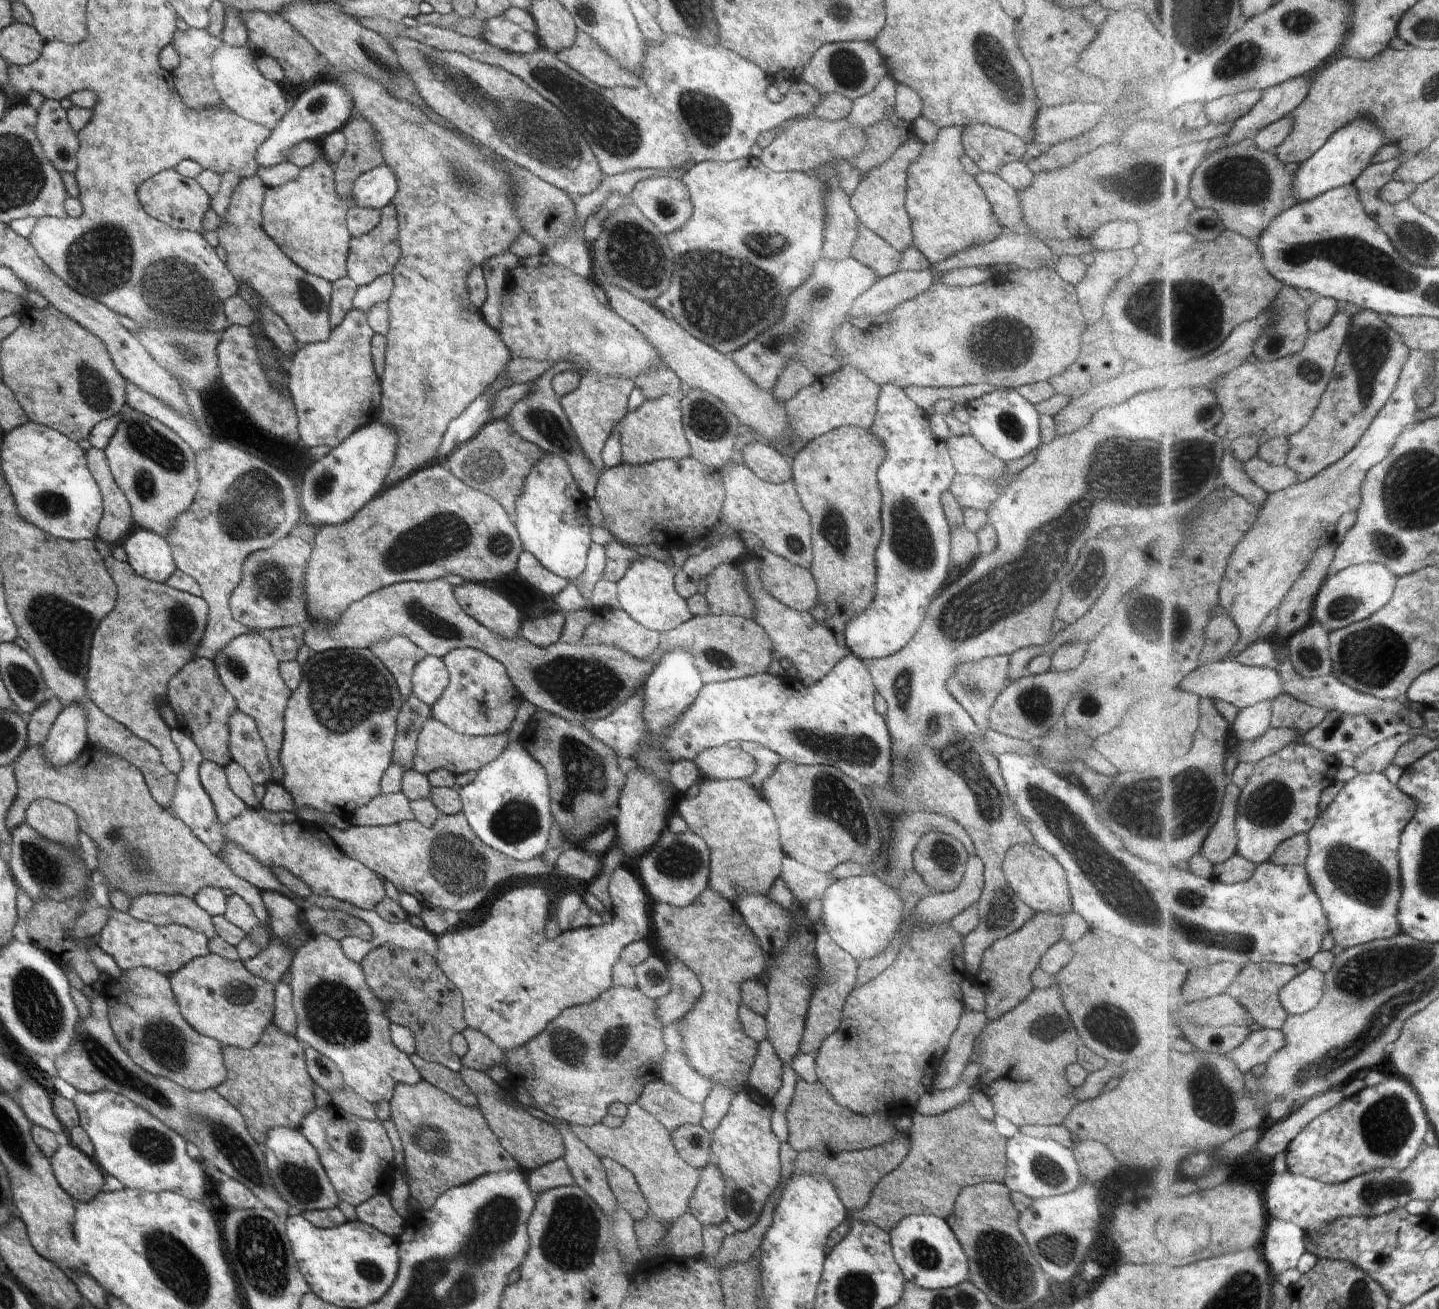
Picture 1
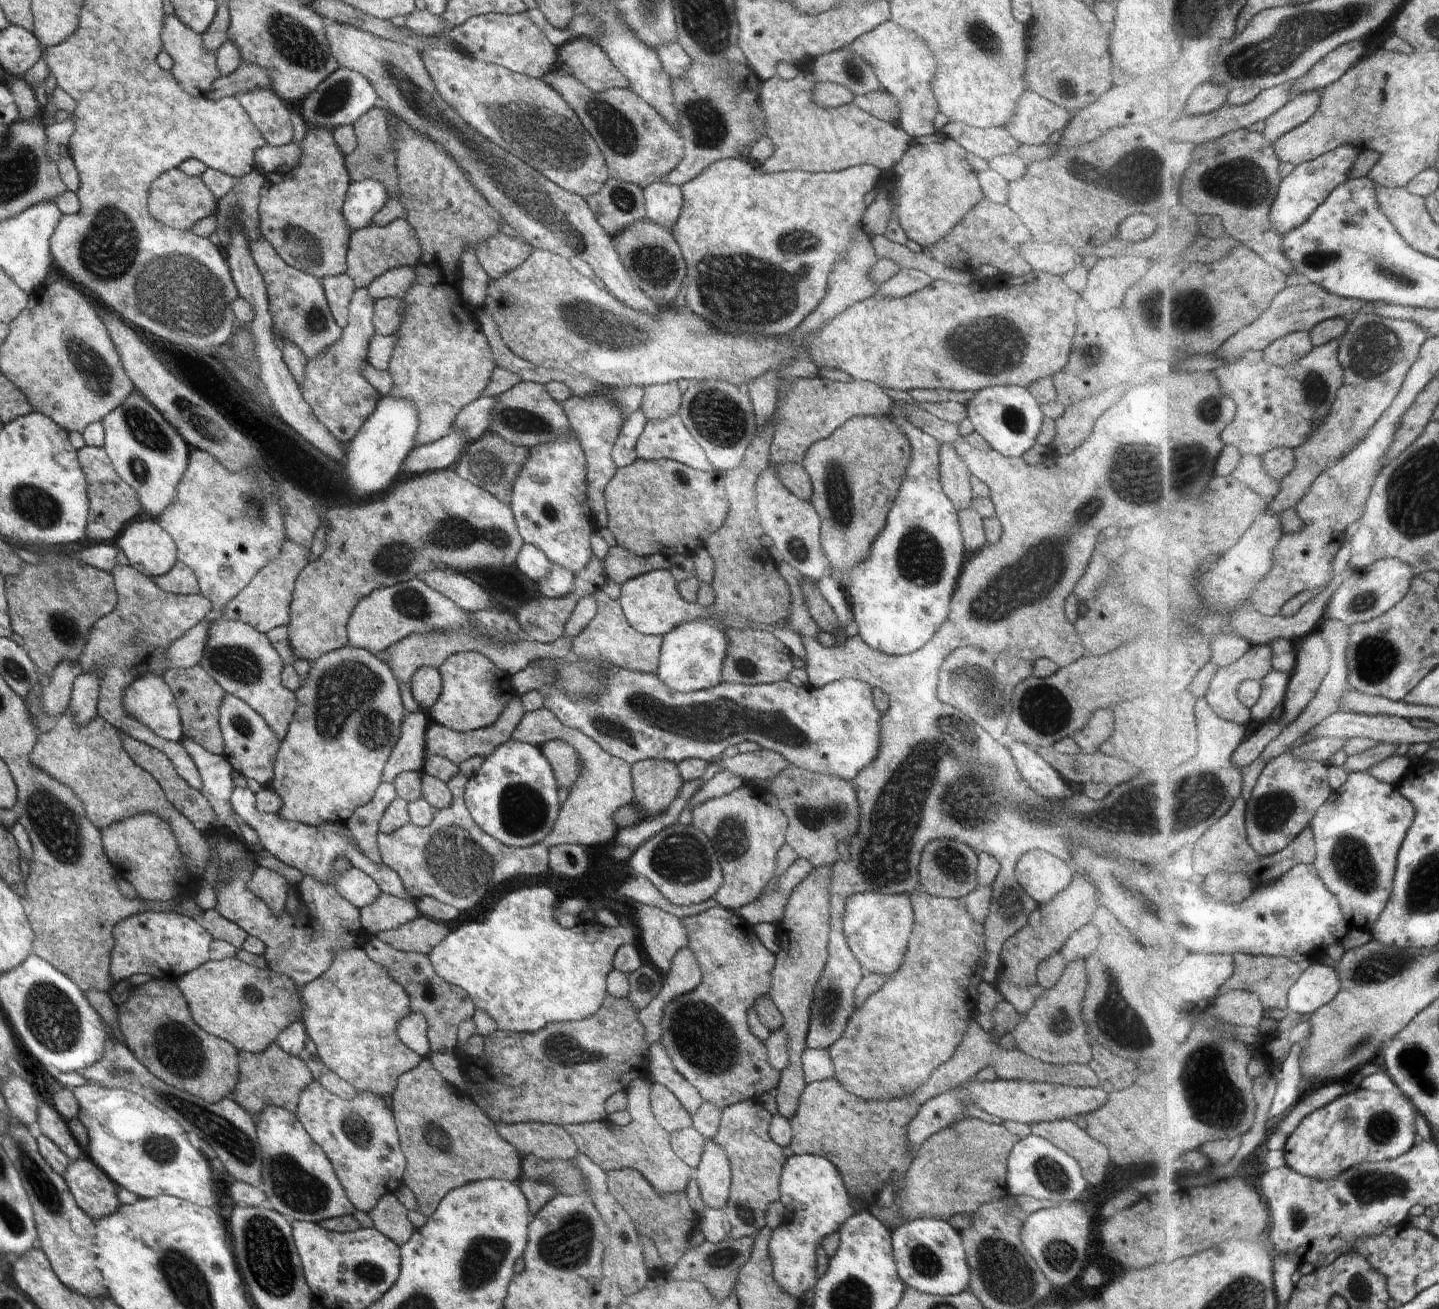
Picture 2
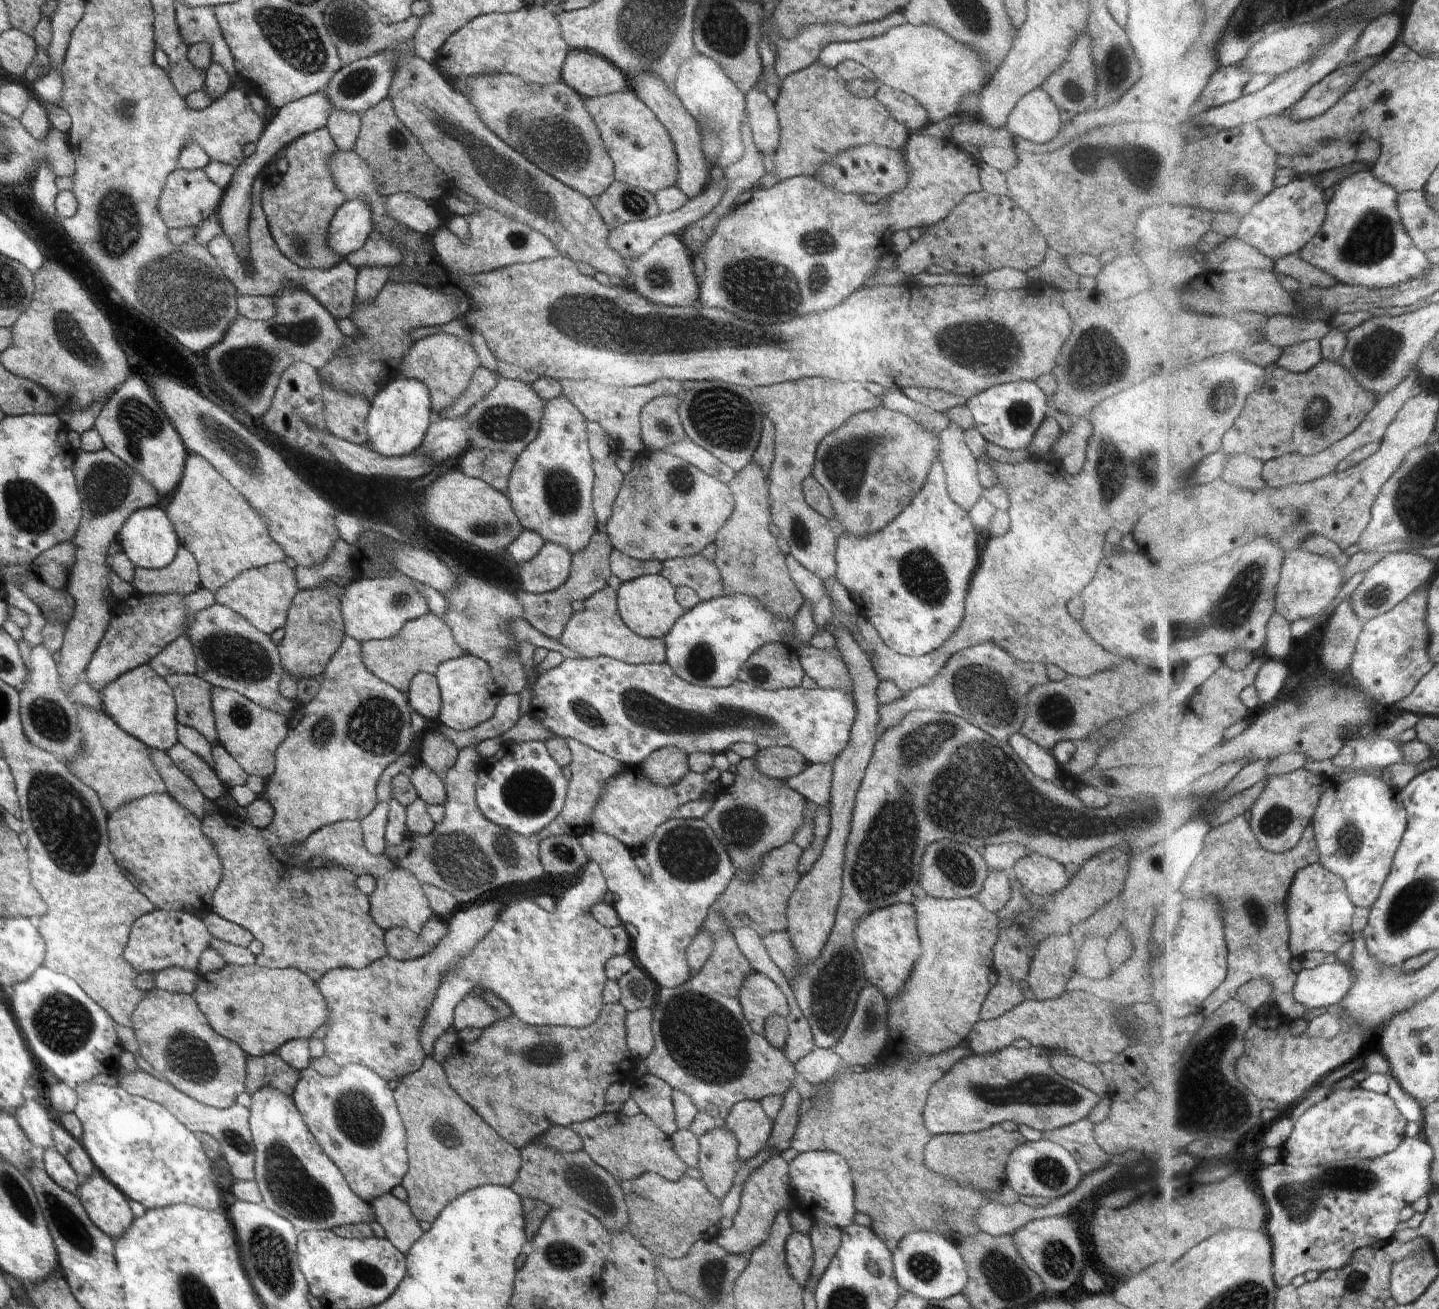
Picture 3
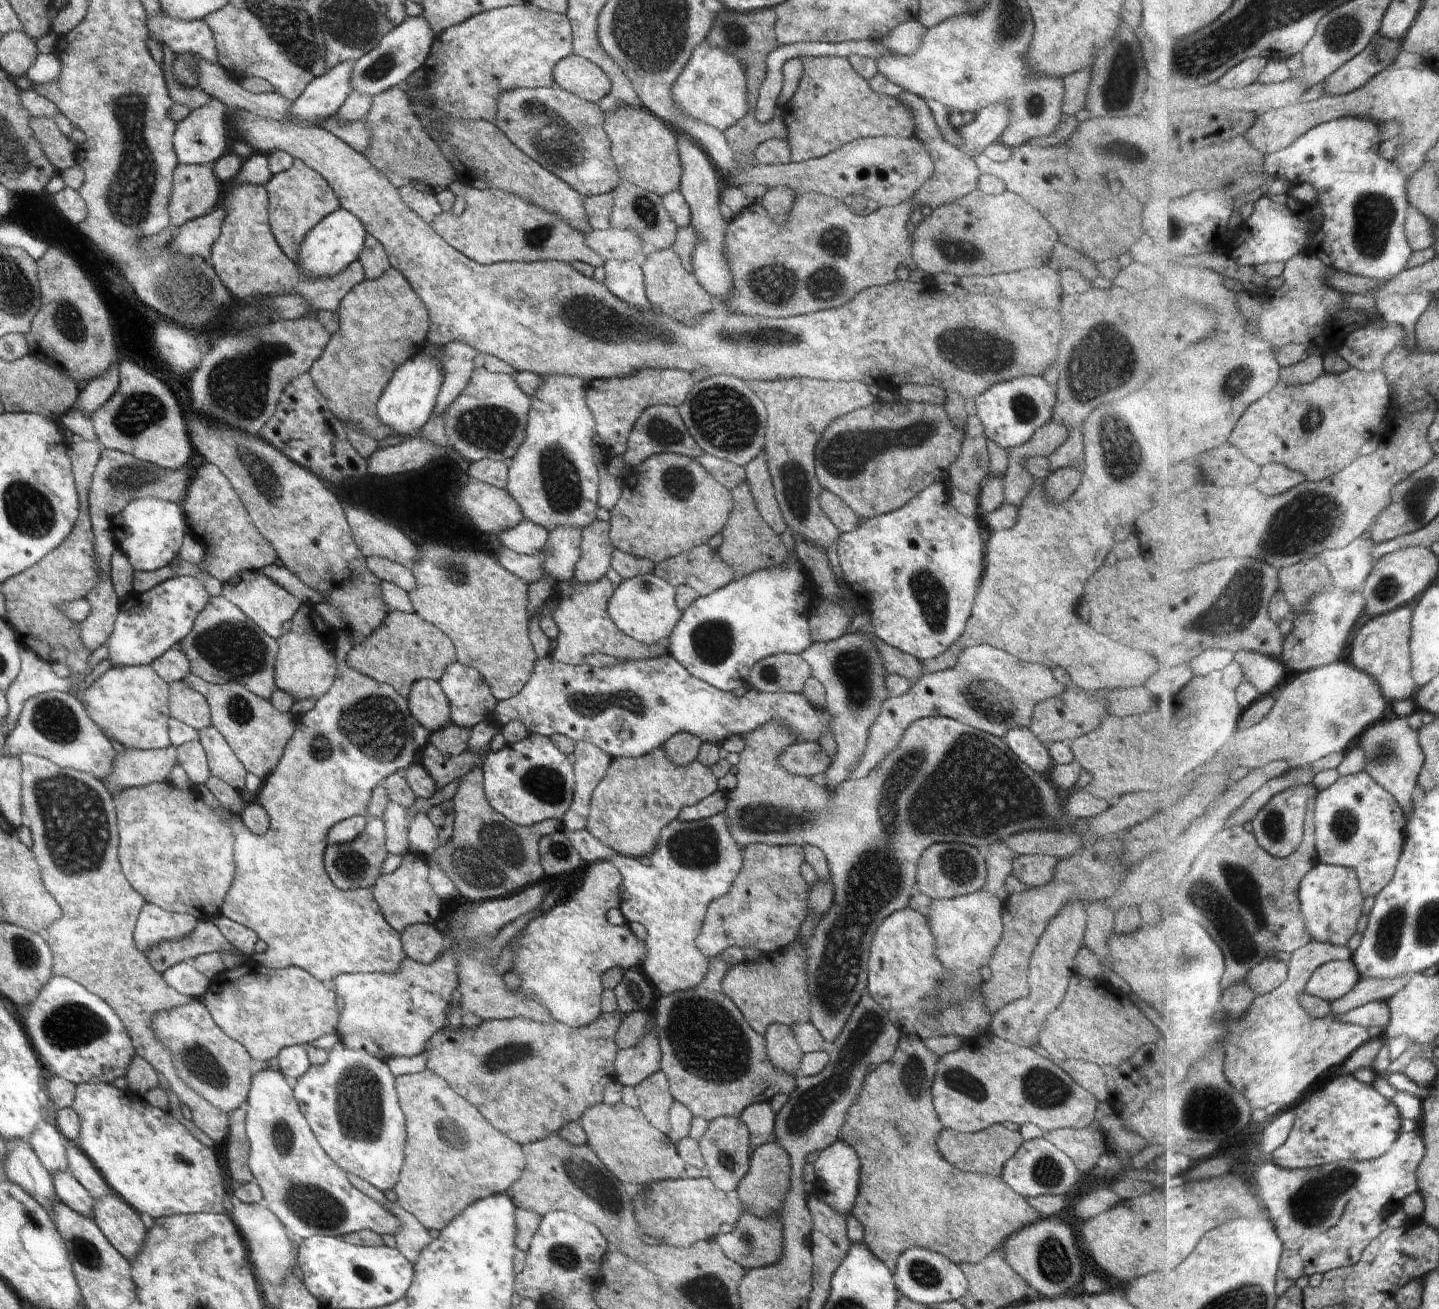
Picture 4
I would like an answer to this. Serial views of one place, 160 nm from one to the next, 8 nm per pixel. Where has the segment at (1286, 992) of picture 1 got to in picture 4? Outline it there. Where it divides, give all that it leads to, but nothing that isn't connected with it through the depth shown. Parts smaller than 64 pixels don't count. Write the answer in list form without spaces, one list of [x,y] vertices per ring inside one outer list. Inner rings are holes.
[[[1354,960],[1332,961],[1316,970],[1305,992],[1331,1002],[1346,997],[1361,980],[1361,970]]]

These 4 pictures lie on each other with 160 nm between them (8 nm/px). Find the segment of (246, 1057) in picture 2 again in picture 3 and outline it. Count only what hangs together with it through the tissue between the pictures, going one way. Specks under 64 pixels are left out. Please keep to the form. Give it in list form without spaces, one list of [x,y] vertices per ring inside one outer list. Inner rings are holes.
[[[277,1053],[261,1057],[247,1055],[247,1075],[245,1085],[247,1092],[252,1094],[263,1086],[273,1086],[291,1097],[295,1084],[299,1081],[300,1071],[284,1062]]]

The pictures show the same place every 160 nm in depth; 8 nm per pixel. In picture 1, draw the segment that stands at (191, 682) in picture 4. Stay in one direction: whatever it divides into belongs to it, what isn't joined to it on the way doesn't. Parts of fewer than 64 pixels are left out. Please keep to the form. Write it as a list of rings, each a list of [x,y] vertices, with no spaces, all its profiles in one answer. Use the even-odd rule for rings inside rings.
[[[236,708],[236,712],[229,718],[228,728],[231,760],[244,768],[253,784],[265,785],[272,781],[273,774],[267,748],[256,721]]]

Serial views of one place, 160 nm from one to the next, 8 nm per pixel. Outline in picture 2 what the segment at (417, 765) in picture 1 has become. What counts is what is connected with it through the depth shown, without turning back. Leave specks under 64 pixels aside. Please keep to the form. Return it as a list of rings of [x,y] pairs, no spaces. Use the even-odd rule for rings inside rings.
[[[518,696],[509,702],[508,706],[499,714],[493,725],[482,727],[481,729],[464,732],[453,731],[447,726],[432,721],[426,733],[425,747],[427,756],[440,755],[457,765],[468,760],[468,758],[472,758],[472,756],[484,756],[486,758],[498,746],[510,741],[511,734],[520,724],[524,713],[525,710],[521,703],[521,697]]]

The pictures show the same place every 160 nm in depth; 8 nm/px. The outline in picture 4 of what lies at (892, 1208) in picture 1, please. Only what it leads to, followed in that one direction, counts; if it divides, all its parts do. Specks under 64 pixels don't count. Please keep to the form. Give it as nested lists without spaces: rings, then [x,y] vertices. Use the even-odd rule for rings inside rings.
[[[992,1125],[975,1133],[961,1133],[944,1127],[937,1138],[937,1149],[942,1158],[961,1171],[967,1173],[989,1174],[1000,1177],[1005,1162],[1016,1154],[1018,1147],[1024,1142],[1020,1132],[1011,1131],[1003,1125]]]

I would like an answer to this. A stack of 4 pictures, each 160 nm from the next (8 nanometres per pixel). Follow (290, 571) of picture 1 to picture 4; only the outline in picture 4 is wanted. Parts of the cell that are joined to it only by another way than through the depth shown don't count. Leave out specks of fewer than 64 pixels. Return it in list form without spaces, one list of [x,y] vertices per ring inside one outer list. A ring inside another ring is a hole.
[[[240,571],[236,573],[224,582],[221,595],[233,602],[268,636],[276,640],[284,633],[284,630],[282,630],[283,624],[286,621],[291,621],[297,610],[302,606],[302,602],[294,595],[258,571]]]

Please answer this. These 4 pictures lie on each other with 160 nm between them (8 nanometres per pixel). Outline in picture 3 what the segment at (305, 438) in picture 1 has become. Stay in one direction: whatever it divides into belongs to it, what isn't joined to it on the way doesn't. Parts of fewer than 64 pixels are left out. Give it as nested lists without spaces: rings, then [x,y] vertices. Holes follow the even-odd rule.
[[[363,266],[357,272],[355,280],[355,302],[356,306],[371,304],[376,294],[389,281],[392,268]],[[322,384],[325,421],[329,432],[355,445],[368,446],[367,416],[370,404],[355,395],[345,395]]]

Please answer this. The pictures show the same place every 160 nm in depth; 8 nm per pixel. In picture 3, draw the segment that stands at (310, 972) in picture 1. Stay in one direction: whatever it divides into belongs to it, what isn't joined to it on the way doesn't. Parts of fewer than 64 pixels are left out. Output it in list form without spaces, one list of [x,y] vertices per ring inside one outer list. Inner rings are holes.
[[[496,896],[485,897],[483,903],[459,907],[447,924],[449,931],[427,955],[419,959],[399,961],[394,957],[384,957],[369,964],[363,969],[329,970],[320,980],[317,987],[324,995],[328,1005],[329,1018],[321,1032],[325,1044],[325,1054],[340,1068],[350,1063],[360,1063],[372,1069],[386,1082],[399,1080],[400,1077],[416,1072],[427,1057],[420,1044],[421,1028],[429,1008],[433,1005],[439,989],[441,978],[446,975],[465,955],[469,953],[497,921],[504,905]]]

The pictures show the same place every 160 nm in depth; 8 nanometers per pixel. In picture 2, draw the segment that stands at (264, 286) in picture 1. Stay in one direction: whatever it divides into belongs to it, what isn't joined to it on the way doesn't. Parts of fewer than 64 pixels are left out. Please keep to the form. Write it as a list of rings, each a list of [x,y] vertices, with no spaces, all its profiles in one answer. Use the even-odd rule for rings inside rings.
[[[262,236],[256,241],[249,240],[252,258],[263,276],[272,317],[272,330],[277,346],[283,347],[284,342],[295,344],[309,359],[324,354],[343,334],[334,320],[332,312],[319,279],[305,272],[288,266],[272,245]]]

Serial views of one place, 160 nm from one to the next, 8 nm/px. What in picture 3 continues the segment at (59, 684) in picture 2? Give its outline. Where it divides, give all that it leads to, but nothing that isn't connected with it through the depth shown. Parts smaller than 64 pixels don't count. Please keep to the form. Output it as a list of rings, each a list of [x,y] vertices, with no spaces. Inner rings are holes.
[[[106,448],[95,453],[79,450],[73,473],[81,498],[82,518],[73,538],[75,563],[65,590],[76,601],[76,608],[65,626],[61,650],[55,657],[59,683],[67,696],[78,682],[87,680],[85,670],[112,618],[111,606],[114,600],[106,564],[110,542],[117,539],[122,525],[135,510],[156,506],[162,499],[150,481],[146,481],[140,473]]]

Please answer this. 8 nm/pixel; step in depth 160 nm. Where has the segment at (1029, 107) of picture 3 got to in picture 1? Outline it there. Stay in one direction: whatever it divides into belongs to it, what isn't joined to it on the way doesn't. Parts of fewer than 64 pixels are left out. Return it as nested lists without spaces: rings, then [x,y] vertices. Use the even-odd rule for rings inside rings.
[[[1042,104],[1032,121],[1031,142],[1053,145],[1084,134],[1106,112],[1102,104],[1059,104],[1049,107]]]

